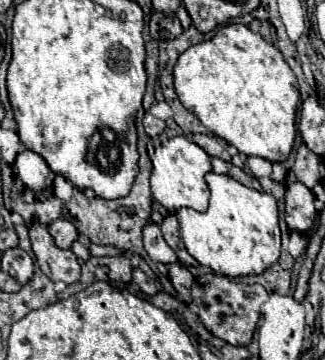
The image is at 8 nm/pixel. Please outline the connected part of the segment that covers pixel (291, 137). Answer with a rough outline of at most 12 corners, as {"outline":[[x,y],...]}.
{"outline":[[245,24],[185,50],[181,104],[245,156],[285,162],[299,84]]}

